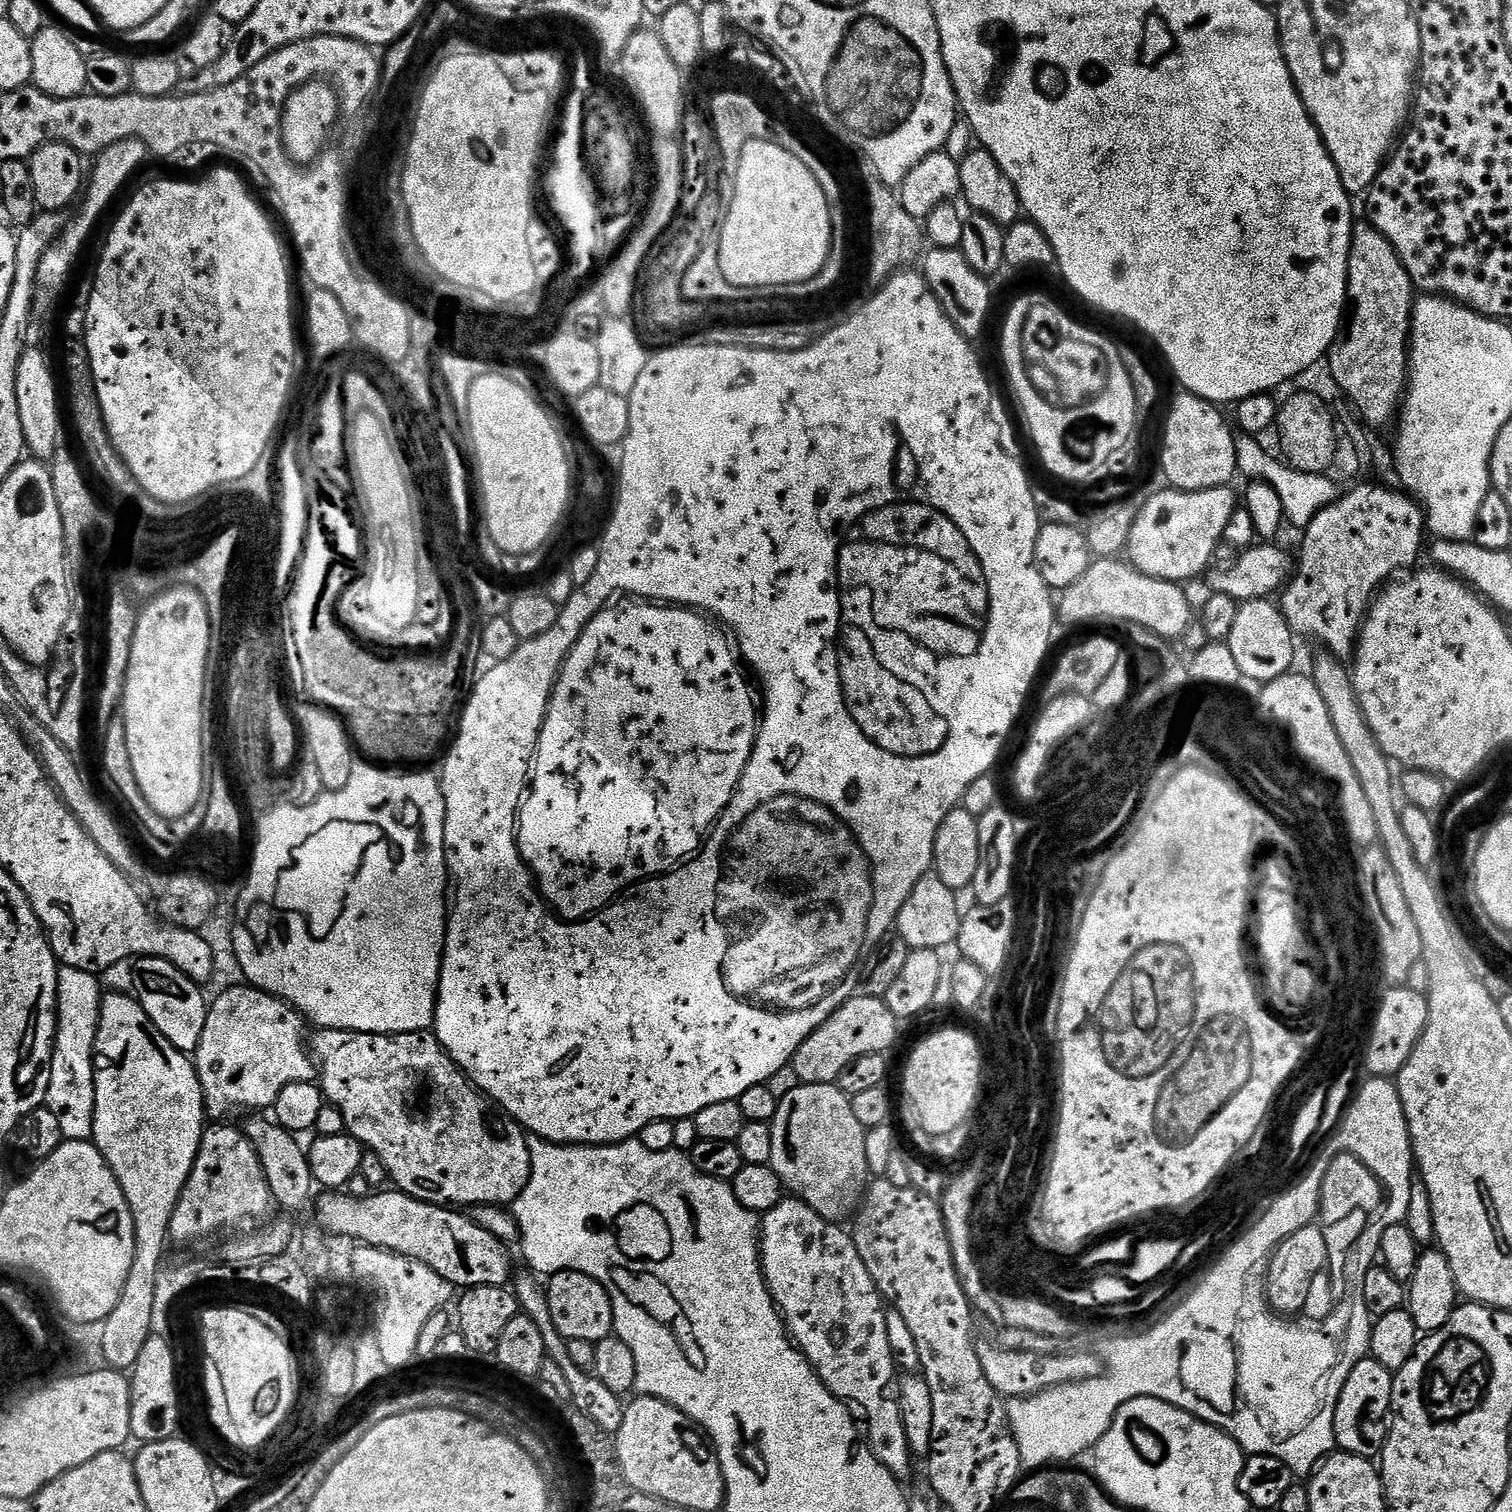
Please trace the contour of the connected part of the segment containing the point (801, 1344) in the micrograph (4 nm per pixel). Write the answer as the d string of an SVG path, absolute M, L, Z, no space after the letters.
M782 1198L774 1210L763 1213L760 1230L760 1268L764 1271L764 1284L787 1328L792 1343L807 1358L810 1366L822 1378L824 1385L843 1404L852 1409L853 1417L868 1427L867 1447L886 1470L901 1482L912 1476L914 1453L908 1447L902 1404L894 1395L892 1379L896 1376L896 1360L892 1357L892 1336L888 1333L886 1301L874 1286L870 1270L862 1266L851 1231L844 1232L839 1223L822 1218L806 1201Z

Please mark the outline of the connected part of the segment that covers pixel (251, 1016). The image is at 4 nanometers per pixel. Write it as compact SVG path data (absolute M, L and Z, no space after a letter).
M241 986L226 991L221 991L219 995L211 1001L208 1009L208 1017L206 1018L206 1026L204 1027L204 1033L200 1039L200 1045L196 1047L194 1053L194 1063L196 1066L196 1073L200 1079L200 1085L204 1091L204 1102L206 1105L206 1112L209 1117L212 1116L228 1116L231 1112L236 1112L239 1108L245 1108L248 1114L252 1114L255 1108L268 1108L268 1110L275 1109L278 1102L279 1095L282 1094L282 1090L286 1090L291 1084L311 1084L317 1079L318 1065L310 1055L309 1045L304 1044L304 1024L306 1025L305 1017L301 1016L291 1004L287 1004L279 996L272 996L262 988L254 988L251 986Z

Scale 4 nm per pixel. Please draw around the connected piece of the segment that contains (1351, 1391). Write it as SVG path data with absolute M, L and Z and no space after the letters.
M1365 1358L1356 1363L1336 1403L1334 1434L1340 1452L1365 1458L1383 1453L1390 1431L1393 1379L1393 1373L1377 1360Z

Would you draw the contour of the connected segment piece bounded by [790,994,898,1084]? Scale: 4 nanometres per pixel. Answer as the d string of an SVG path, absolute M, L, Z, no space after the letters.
M853 995L851 1000L820 1028L804 1038L800 1049L792 1056L791 1071L796 1071L800 1084L836 1084L840 1075L858 1058L875 1052L887 1053L896 1040L897 1016L881 997Z

